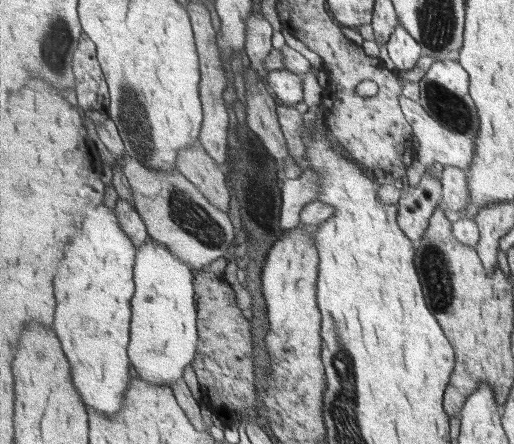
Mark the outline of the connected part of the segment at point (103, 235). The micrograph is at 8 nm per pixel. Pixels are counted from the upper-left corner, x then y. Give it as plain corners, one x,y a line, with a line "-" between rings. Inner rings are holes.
97,206
97,208
89,208
87,210
87,220
85,220
85,226
83,230
73,236
73,246
69,246
69,250
65,252
65,262
61,262
61,274
57,274
55,282
57,282
57,322
55,322
55,332
59,334
63,346
65,346
65,354
69,356
69,362
73,366
73,382
78,388
79,394
83,397
83,402
87,404
87,407
92,406
108,416
114,416
116,412
120,412
122,406
124,406
124,400
126,399
126,392
130,389
130,382
132,382
132,360
128,353
128,348
131,341
132,334
132,300
135,296
136,290
136,251
137,248
133,244
132,238
121,228
118,216
115,209
108,208
107,206

